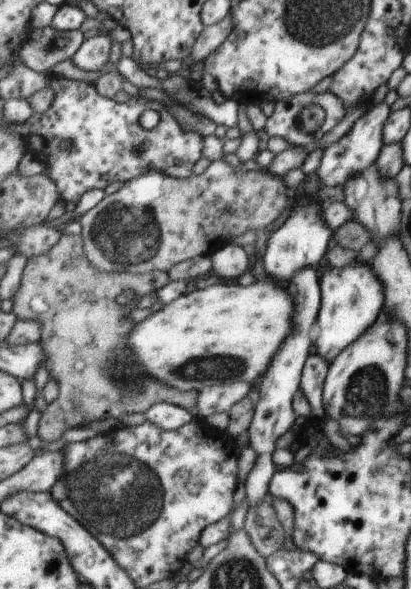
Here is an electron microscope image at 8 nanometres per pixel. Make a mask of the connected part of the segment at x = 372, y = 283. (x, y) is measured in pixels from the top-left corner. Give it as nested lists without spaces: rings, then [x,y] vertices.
[[[349,266],[349,268],[331,268],[325,271],[321,280],[321,308],[319,316],[316,316],[319,334],[313,342],[315,355],[325,358],[327,362],[335,360],[339,354],[357,338],[363,336],[365,330],[369,330],[383,304],[383,286],[375,278],[375,274],[369,270],[369,266]]]

